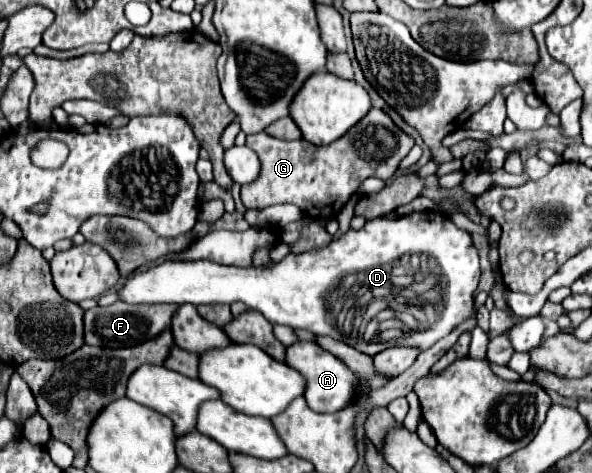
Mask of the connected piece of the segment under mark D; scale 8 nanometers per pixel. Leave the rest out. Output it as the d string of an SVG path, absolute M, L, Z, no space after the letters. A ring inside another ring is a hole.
M433 211L427 213L411 213L407 217L397 217L397 219L373 219L367 221L363 229L353 231L349 229L347 233L343 233L339 239L331 241L327 247L323 249L313 249L313 251L305 251L299 255L287 255L283 257L279 263L271 263L271 265L263 265L263 267L227 267L227 265L219 265L207 259L199 259L199 261L163 261L159 265L147 267L145 271L135 271L127 283L117 291L119 301L125 301L129 305L157 305L157 303L173 303L173 305L183 305L183 303L191 303L191 305L207 305L207 303L225 303L231 305L233 301L243 301L249 309L255 309L259 313L263 313L263 317L271 323L279 323L279 325L289 325L289 327L299 327L299 329L307 329L315 335L329 335L333 339L341 339L343 343L347 343L349 347L375 357L377 353L389 349L389 347L415 347L415 349L429 349L431 345L437 343L437 339L447 337L455 327L459 327L461 323L465 323L469 319L469 315L473 313L473 293L477 289L479 283L479 255L477 249L471 241L471 235L465 229L459 229L449 217L443 215L435 215ZM383 311L387 311L387 319L381 319Z

